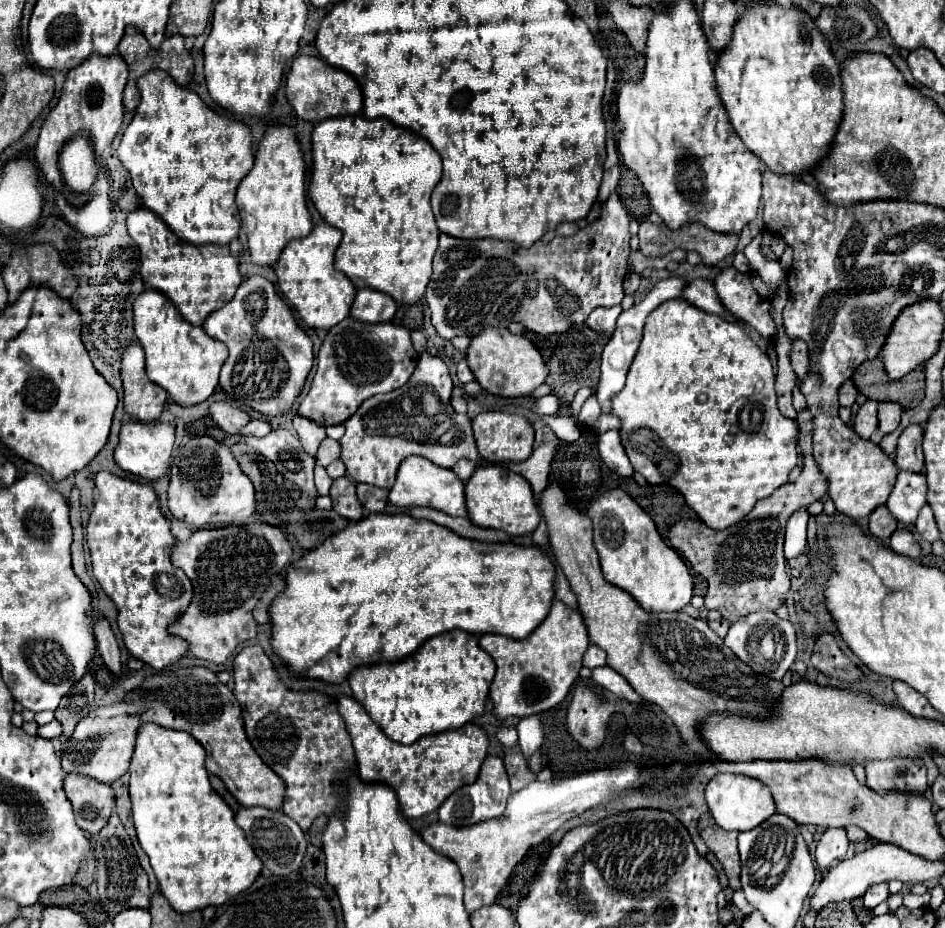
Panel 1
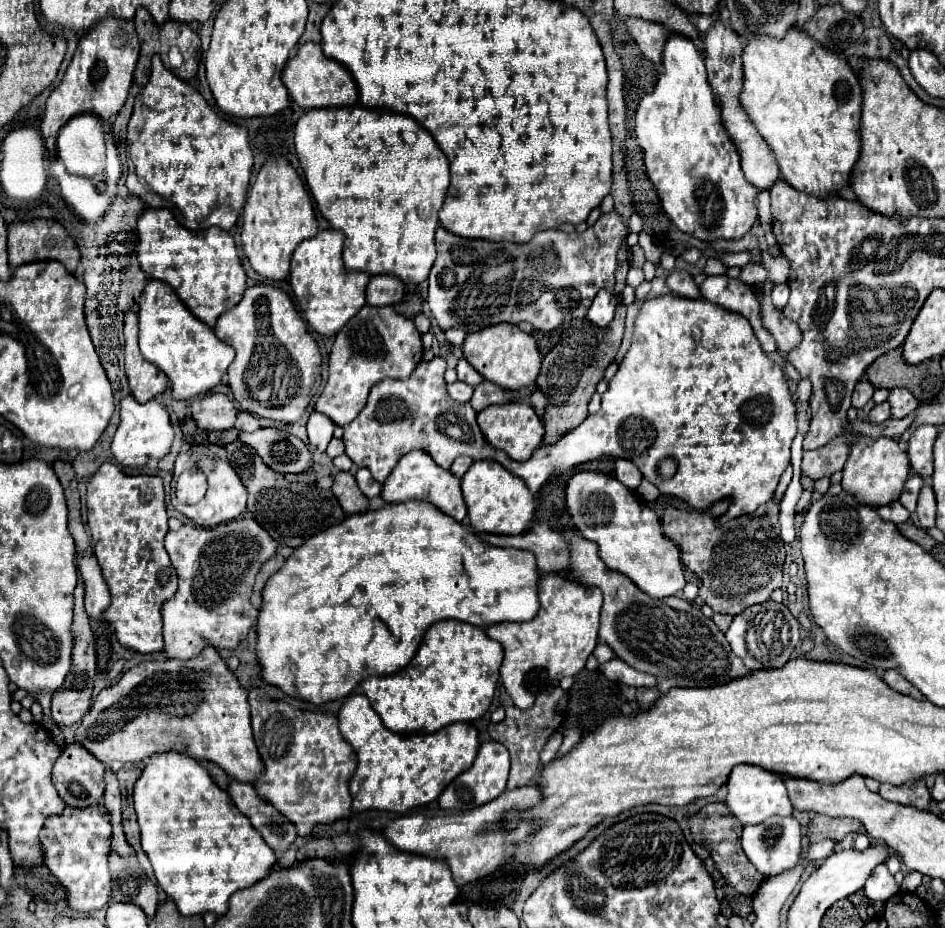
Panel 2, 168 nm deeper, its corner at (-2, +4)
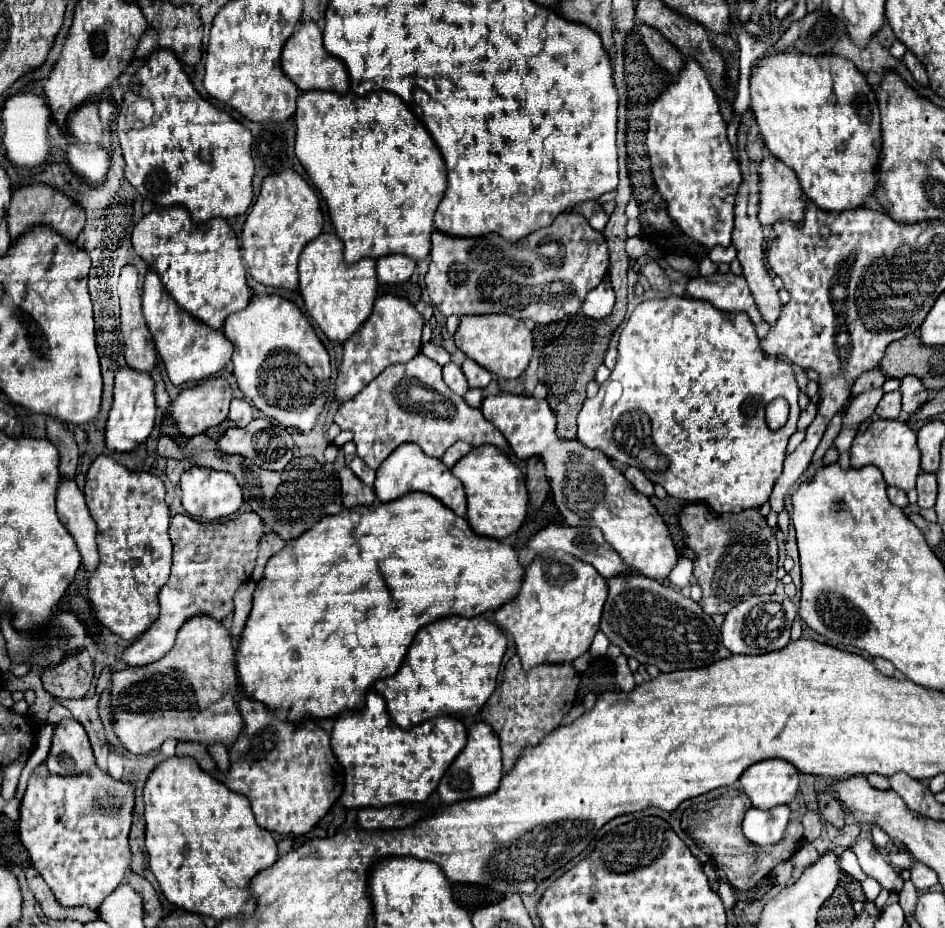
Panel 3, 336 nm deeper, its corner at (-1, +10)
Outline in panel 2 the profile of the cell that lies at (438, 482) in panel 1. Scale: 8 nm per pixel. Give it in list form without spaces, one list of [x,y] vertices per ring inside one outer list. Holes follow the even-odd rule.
[[[411,451],[399,459],[397,467],[389,475],[387,483],[383,485],[381,497],[387,503],[427,501],[427,503],[435,505],[439,511],[443,511],[445,515],[453,517],[455,521],[465,521],[465,517],[467,517],[467,507],[465,507],[465,501],[461,495],[459,479],[451,471],[437,467],[437,463],[433,463],[433,459],[429,459],[429,455],[425,455],[425,451]]]

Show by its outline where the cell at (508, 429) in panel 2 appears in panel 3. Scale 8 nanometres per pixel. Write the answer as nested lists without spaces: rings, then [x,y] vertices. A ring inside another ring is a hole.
[[[502,391],[498,395],[488,395],[480,409],[506,437],[520,461],[534,455],[544,461],[552,499],[570,527],[584,525],[602,529],[604,539],[620,553],[626,565],[644,577],[666,581],[678,561],[678,553],[662,517],[656,513],[650,499],[638,493],[622,471],[616,469],[604,453],[600,453],[600,449],[588,449],[576,439],[564,441],[564,437],[556,433],[556,415],[546,399]]]

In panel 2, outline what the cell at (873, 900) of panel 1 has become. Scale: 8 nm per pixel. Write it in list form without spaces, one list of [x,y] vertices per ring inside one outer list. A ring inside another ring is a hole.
[[[881,865],[881,867],[877,867],[871,873],[871,877],[867,879],[863,891],[865,891],[869,901],[887,901],[887,899],[891,899],[899,891],[899,887],[895,885],[895,879],[887,871],[887,867]]]

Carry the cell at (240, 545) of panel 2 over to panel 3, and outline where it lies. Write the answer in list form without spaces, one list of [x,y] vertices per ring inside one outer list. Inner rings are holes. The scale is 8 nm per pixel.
[[[246,511],[220,523],[204,523],[188,515],[174,515],[168,535],[174,547],[174,557],[172,573],[158,593],[160,615],[146,629],[146,633],[142,633],[142,637],[124,649],[122,661],[130,667],[142,667],[164,657],[174,647],[176,633],[186,619],[208,613],[222,621],[234,611],[234,591],[250,579],[258,555],[258,539],[264,535],[264,531],[260,517],[252,511]]]

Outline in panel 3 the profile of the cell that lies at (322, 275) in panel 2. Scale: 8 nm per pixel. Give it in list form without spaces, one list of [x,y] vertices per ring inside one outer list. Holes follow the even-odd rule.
[[[322,233],[310,241],[300,255],[300,293],[304,297],[310,317],[318,323],[322,333],[336,343],[348,341],[360,325],[370,317],[378,295],[376,261],[364,259],[356,265],[344,261],[344,245],[334,233]]]

